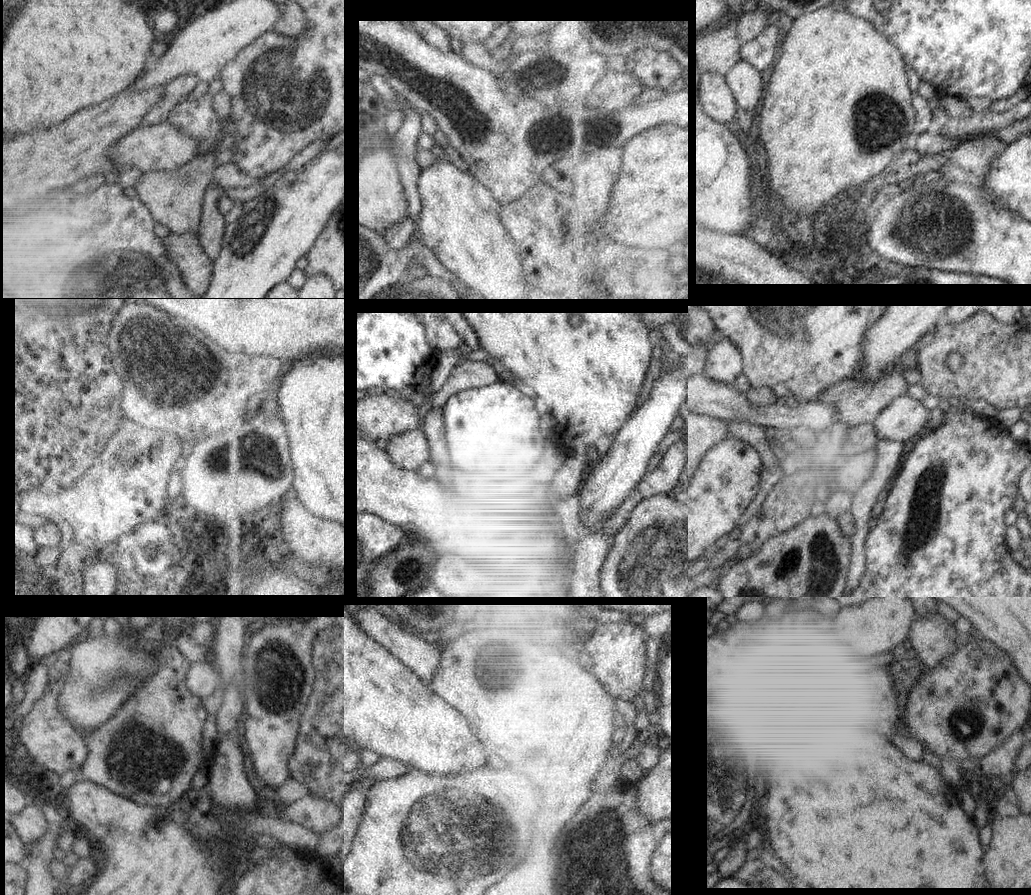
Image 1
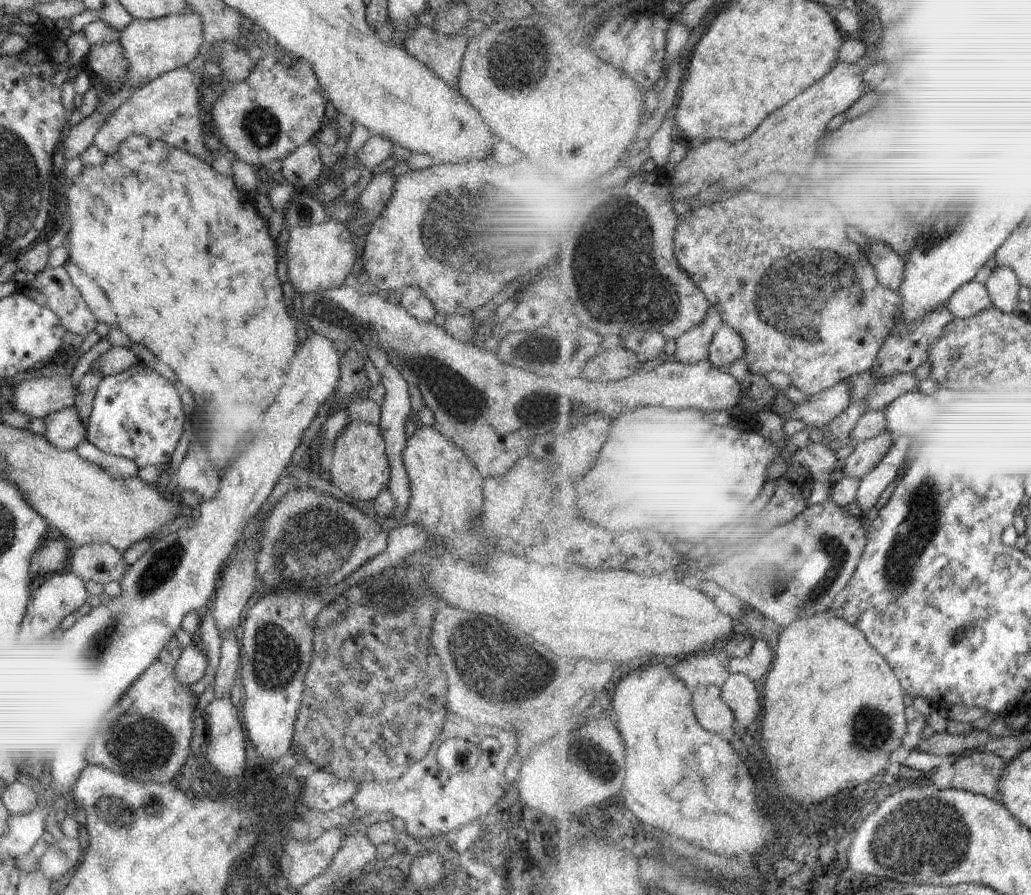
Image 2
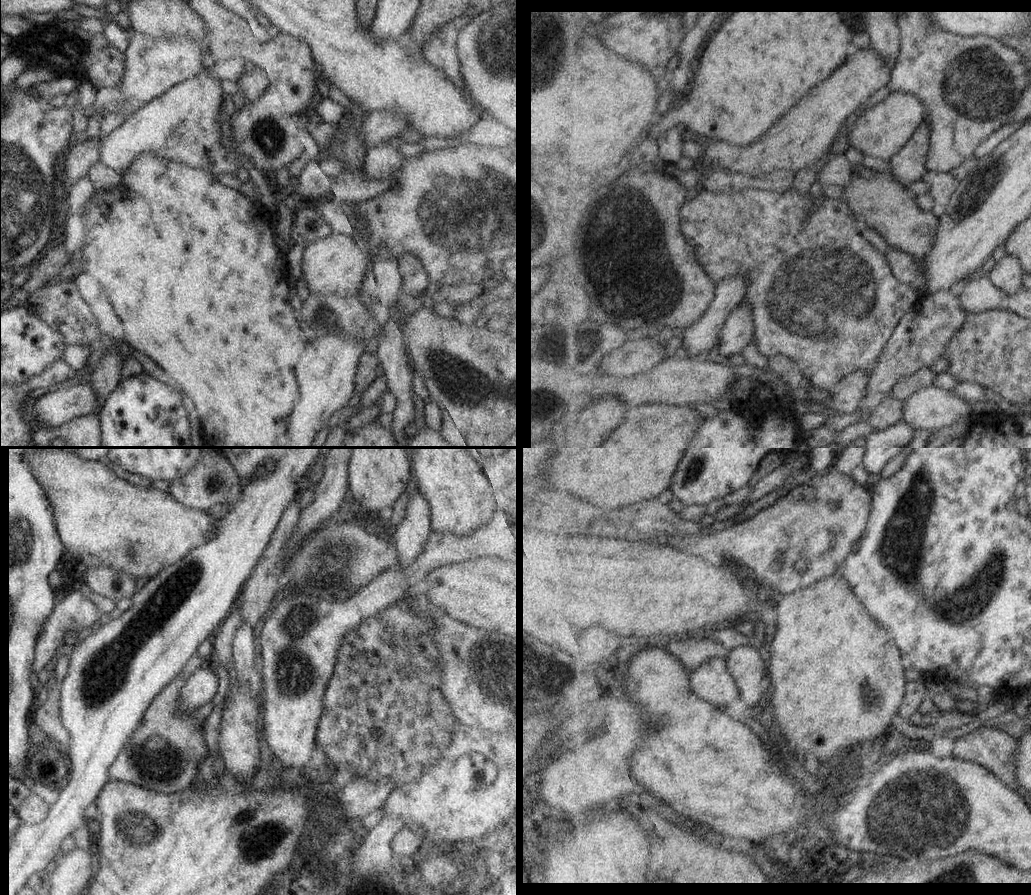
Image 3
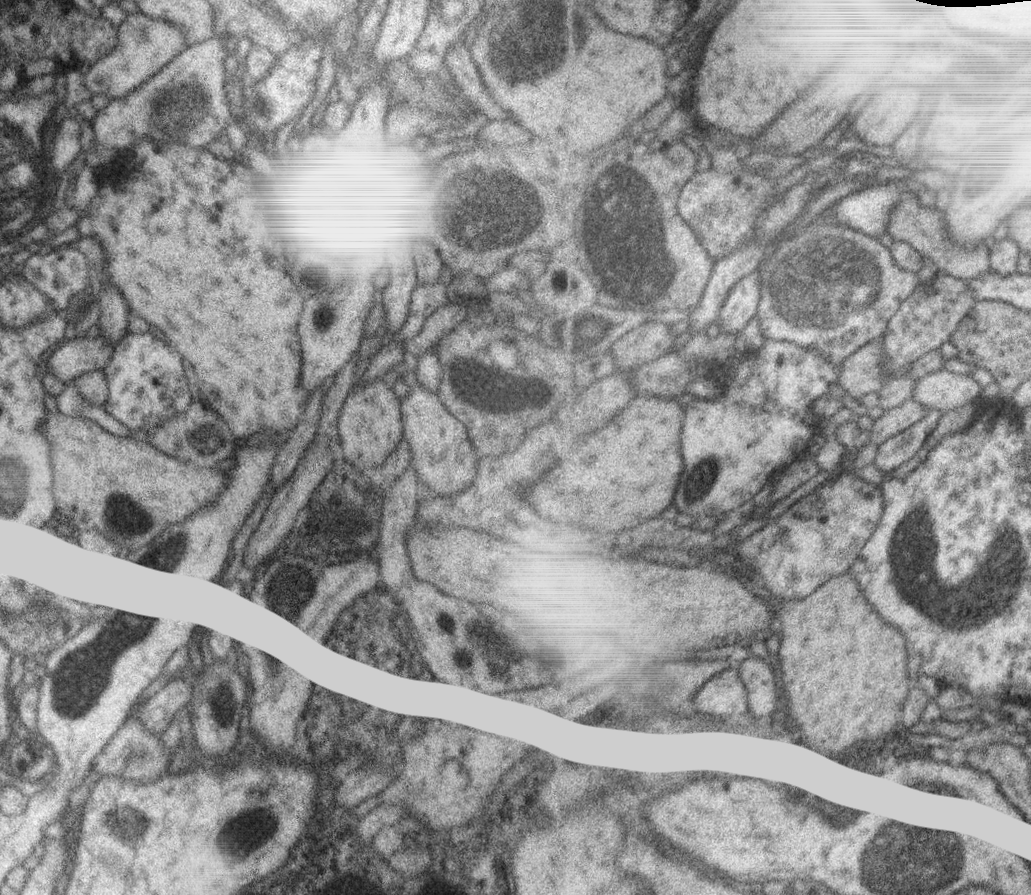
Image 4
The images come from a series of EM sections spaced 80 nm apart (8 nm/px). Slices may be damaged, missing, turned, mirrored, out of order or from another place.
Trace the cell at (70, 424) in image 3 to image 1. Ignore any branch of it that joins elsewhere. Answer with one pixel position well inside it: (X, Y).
(410, 450)

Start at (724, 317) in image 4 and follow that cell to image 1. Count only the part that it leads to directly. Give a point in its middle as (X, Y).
(726, 363)

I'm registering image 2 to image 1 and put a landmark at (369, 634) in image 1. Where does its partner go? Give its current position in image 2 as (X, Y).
(386, 29)

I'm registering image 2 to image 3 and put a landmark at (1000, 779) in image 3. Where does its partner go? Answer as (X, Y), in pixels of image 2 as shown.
(1000, 807)

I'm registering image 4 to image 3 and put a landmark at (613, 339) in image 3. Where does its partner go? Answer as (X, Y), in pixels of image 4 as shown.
(610, 327)

